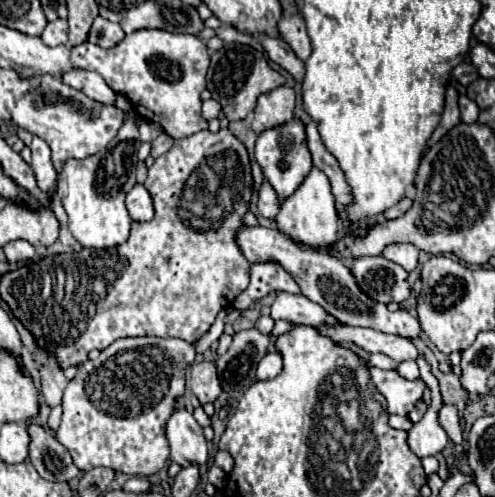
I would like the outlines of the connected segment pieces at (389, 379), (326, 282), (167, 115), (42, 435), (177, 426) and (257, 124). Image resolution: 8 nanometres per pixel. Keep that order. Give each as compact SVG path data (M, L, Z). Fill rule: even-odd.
M366 365L370 373L370 381L386 399L386 413L406 415L418 401L422 401L426 383L422 379L408 381L398 375L398 371L384 371L372 365Z
M242 227L238 231L238 245L242 247L242 253L250 263L278 263L282 265L294 281L302 287L302 295L306 295L310 301L322 305L326 313L330 313L334 319L346 325L356 327L370 327L382 333L394 333L400 337L416 337L420 333L420 323L416 317L412 317L408 311L398 309L396 313L390 313L386 305L374 303L368 299L366 293L360 291L360 287L354 283L354 277L350 275L350 269L344 261L330 257L320 251L302 251L296 243L292 243L284 233L266 229L266 227Z
M138 29L110 49L86 41L72 49L72 65L76 69L96 71L116 93L124 95L132 103L138 115L152 123L160 123L172 139L184 139L208 129L208 121L200 113L200 93L206 89L210 55L208 47L194 35L176 35L162 29Z
M38 423L28 425L30 433L30 461L40 477L48 481L70 481L80 475L80 469L74 465L66 447L62 447L56 437L44 431Z
M174 409L166 423L166 437L170 443L170 461L182 467L208 461L204 431L190 411Z
M288 85L276 87L264 95L258 97L252 129L256 133L262 133L264 129L270 129L274 125L282 125L294 117L294 89Z

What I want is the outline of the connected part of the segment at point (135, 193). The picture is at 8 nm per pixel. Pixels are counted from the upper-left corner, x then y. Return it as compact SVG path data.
M136 185L128 195L126 195L126 207L128 213L134 221L150 221L154 217L154 207L152 207L152 197L146 191L144 185Z

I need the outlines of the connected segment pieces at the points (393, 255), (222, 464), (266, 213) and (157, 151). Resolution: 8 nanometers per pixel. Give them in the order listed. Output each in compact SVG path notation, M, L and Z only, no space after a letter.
M408 243L406 245L386 245L382 251L382 257L398 263L408 273L414 271L418 265L418 249L414 245L408 245Z
M219 450L214 457L214 464L229 474L234 466L234 460L226 451Z
M264 183L260 189L258 209L260 209L260 215L266 219L274 219L280 211L280 199L278 199L278 195L270 183Z
M162 133L162 135L158 135L158 139L152 143L152 157L160 157L162 153L166 153L170 147L172 147L172 139L166 135L166 133Z

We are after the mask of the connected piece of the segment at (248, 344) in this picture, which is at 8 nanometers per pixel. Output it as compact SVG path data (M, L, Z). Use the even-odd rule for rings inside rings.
M256 327L238 331L232 345L218 357L218 379L226 393L244 391L256 381L256 367L268 353L270 337Z

